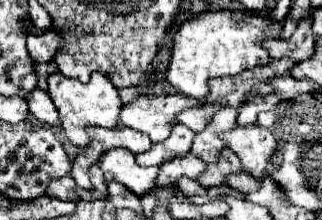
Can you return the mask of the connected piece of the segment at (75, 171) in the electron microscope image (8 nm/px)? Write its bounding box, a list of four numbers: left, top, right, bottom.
[72,146,100,188]

